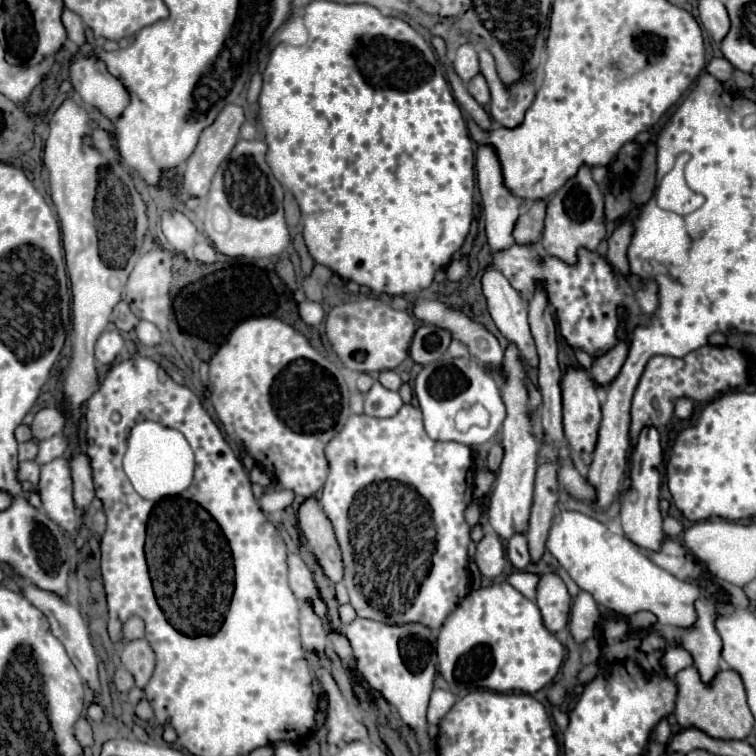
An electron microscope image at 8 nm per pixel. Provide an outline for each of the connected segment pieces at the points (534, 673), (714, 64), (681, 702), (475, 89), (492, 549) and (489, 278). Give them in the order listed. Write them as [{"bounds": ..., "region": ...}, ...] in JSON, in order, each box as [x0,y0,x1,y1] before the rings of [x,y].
[{"bounds":[438,583,564,693],"region":[[[494,583],[490,587],[474,589],[464,603],[446,619],[444,627],[438,633],[438,671],[446,679],[450,687],[458,689],[492,689],[492,691],[524,691],[524,693],[536,693],[544,685],[548,685],[554,675],[558,673],[562,661],[564,661],[564,647],[552,635],[544,623],[540,609],[534,601],[526,599],[516,591],[510,583]]]},{"bounds":[706,57,734,83],"region":[[[718,57],[718,59],[712,59],[708,65],[706,65],[706,71],[710,71],[716,79],[720,79],[722,83],[728,81],[732,77],[732,71],[734,67],[730,65],[730,61],[726,61],[724,57]]]},{"bounds":[674,667,754,739],"region":[[[686,667],[676,673],[674,681],[678,685],[674,717],[682,729],[694,727],[714,739],[746,739],[750,735],[754,719],[746,703],[742,679],[736,671],[720,671],[712,685],[704,685],[696,667]]]},{"bounds":[466,75,490,105],"region":[[[476,75],[476,77],[472,77],[470,81],[468,81],[468,85],[466,85],[466,89],[468,89],[468,93],[480,103],[480,105],[486,105],[488,101],[490,101],[490,91],[488,91],[488,83],[486,83],[486,79],[482,77],[482,75]]]},{"bounds":[476,533,506,579],"region":[[[486,533],[480,539],[478,551],[476,551],[476,565],[480,573],[488,579],[494,579],[502,573],[504,563],[506,563],[506,557],[504,557],[504,547],[500,543],[500,537],[496,533]]]},{"bounds":[482,267,538,367],"region":[[[488,267],[482,277],[482,289],[488,301],[488,311],[500,333],[518,347],[530,367],[538,367],[538,353],[528,327],[528,311],[522,305],[518,291],[492,267]]]}]

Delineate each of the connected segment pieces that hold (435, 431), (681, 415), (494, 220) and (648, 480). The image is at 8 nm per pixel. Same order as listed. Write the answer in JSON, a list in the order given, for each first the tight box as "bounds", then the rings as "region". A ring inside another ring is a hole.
[{"bounds":[414,357,506,445],"region":[[[446,357],[442,361],[422,367],[422,371],[416,375],[416,381],[414,381],[414,393],[418,399],[420,411],[424,415],[426,433],[436,441],[482,445],[482,443],[488,443],[498,433],[502,421],[506,419],[506,407],[500,397],[500,389],[494,375],[482,363],[476,363],[472,357],[460,357],[460,359]],[[474,403],[480,403],[490,411],[490,425],[486,429],[470,427],[466,433],[460,433],[454,427],[454,417],[458,411],[470,409]]]},{"bounds":[674,397,694,419],"region":[[[680,397],[680,399],[676,399],[676,403],[674,403],[674,415],[676,415],[678,419],[690,419],[692,409],[694,409],[694,403],[692,403],[692,399],[688,399],[688,397]]]},{"bounds":[476,145,520,251],"region":[[[478,145],[476,151],[476,175],[478,175],[478,187],[482,193],[484,203],[484,219],[486,219],[486,235],[490,249],[502,251],[504,247],[510,247],[514,243],[512,231],[520,217],[520,197],[516,197],[506,185],[502,177],[502,165],[496,155],[496,149],[492,145]]]},{"bounds":[622,427,666,551],"region":[[[644,427],[638,435],[636,445],[630,451],[630,487],[622,493],[622,527],[624,535],[646,551],[658,551],[662,539],[666,537],[662,531],[662,515],[658,507],[660,497],[660,473],[658,467],[662,463],[662,449],[660,449],[660,435],[656,427]]]}]

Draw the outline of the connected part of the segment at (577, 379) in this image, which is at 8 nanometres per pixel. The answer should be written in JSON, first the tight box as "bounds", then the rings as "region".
{"bounds":[562,369,600,465],"region":[[[568,369],[564,379],[562,379],[562,403],[564,403],[564,435],[566,441],[570,445],[570,449],[574,451],[572,455],[582,463],[582,465],[590,465],[592,463],[592,453],[596,447],[596,439],[598,439],[598,427],[600,427],[600,401],[596,397],[594,391],[594,383],[590,379],[590,375],[582,369]]]}

